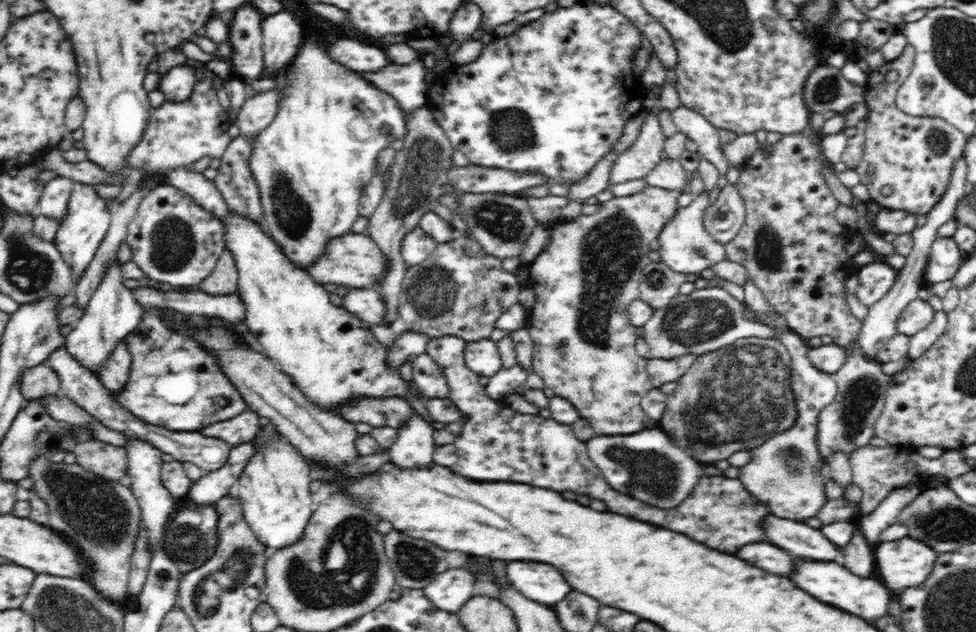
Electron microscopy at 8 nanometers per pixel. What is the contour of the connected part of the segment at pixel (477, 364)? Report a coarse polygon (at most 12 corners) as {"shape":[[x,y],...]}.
{"shape":[[469,342],[465,363],[478,376],[494,376],[502,369],[496,342]]}

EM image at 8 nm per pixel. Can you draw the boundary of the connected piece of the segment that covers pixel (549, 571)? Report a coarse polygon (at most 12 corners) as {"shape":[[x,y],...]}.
{"shape":[[516,560],[505,575],[522,596],[554,607],[572,592],[550,564]]}

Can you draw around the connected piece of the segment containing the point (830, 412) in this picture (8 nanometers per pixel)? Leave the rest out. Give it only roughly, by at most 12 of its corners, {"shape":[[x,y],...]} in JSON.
{"shape":[[857,340],[833,376],[816,443],[824,466],[875,437],[892,381]]}

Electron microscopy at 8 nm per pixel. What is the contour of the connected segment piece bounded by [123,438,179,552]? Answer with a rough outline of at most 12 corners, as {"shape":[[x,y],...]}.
{"shape":[[128,438],[127,487],[155,552],[179,501],[162,485],[163,452]]}

